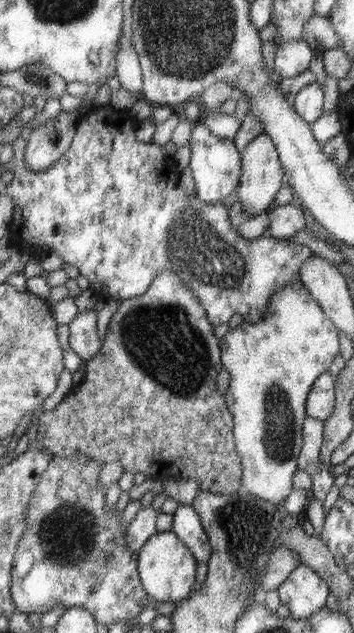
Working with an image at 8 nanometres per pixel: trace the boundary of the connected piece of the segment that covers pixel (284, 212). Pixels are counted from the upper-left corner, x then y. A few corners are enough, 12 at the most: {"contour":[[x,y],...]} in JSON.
{"contour":[[293,203],[268,213],[268,233],[290,240],[306,229],[304,211]]}

